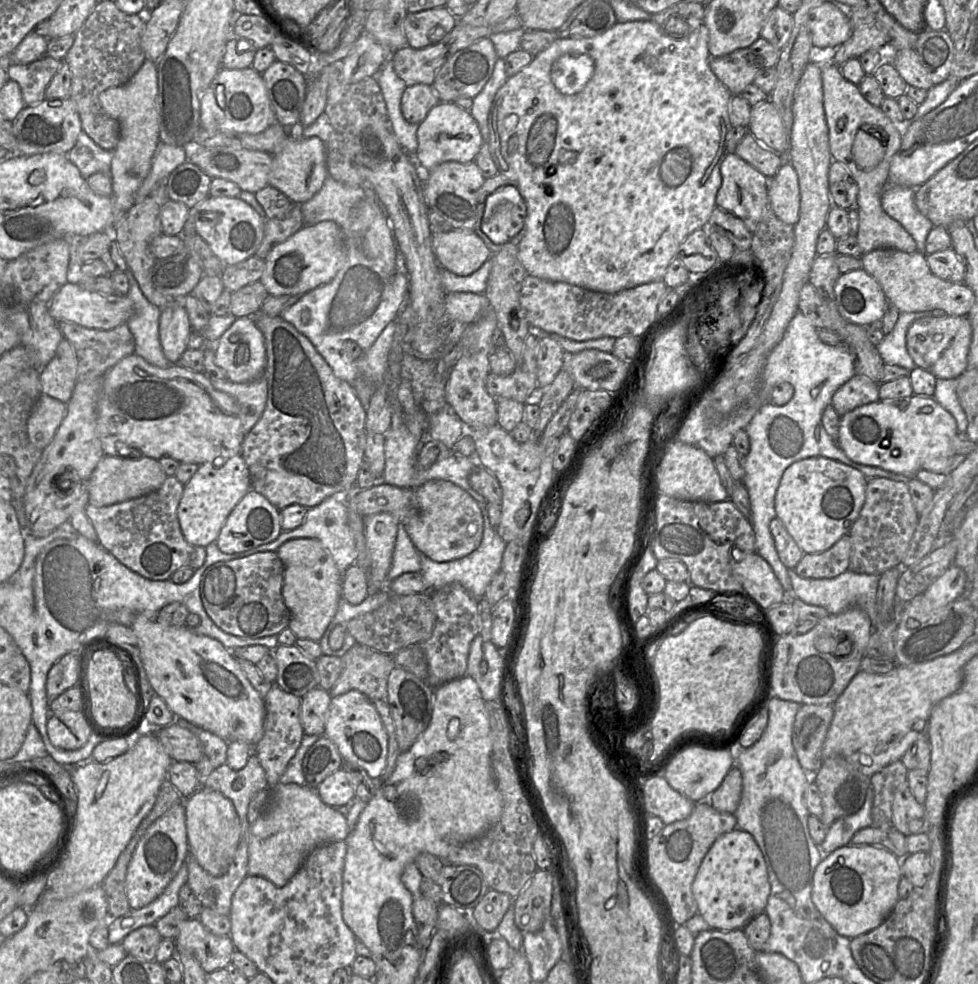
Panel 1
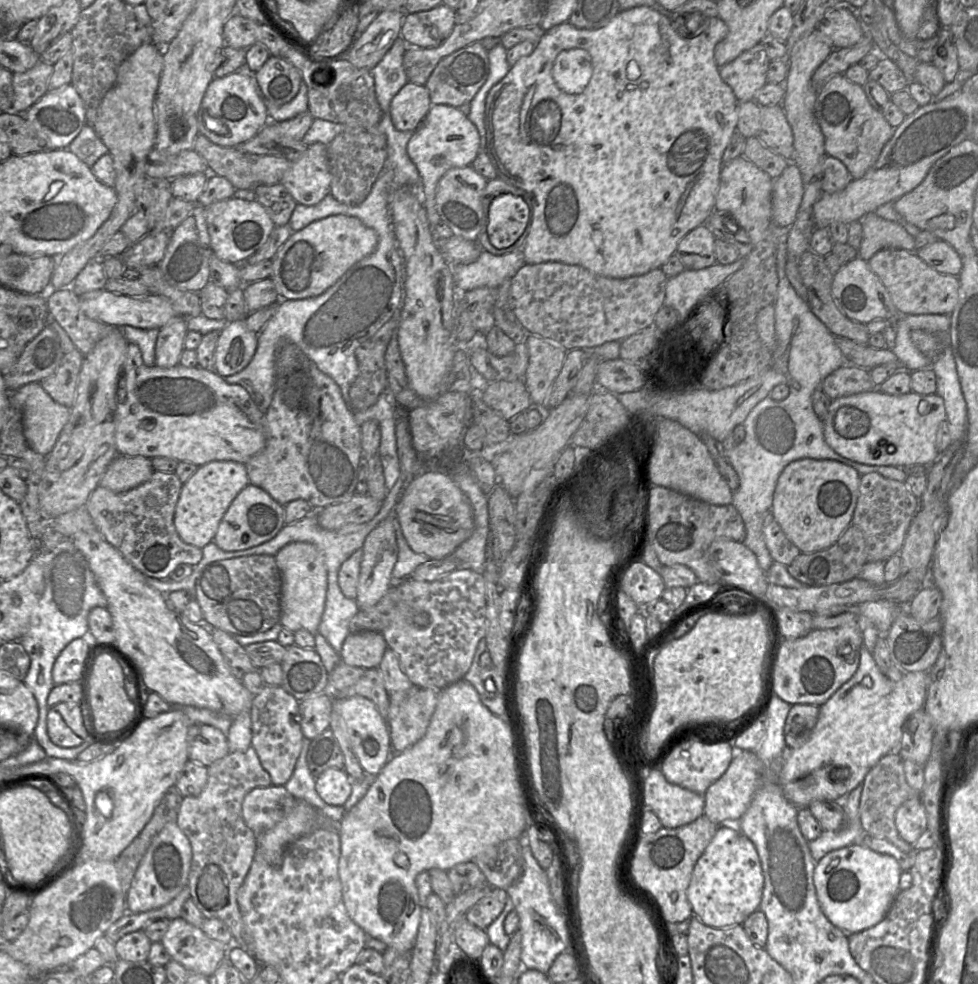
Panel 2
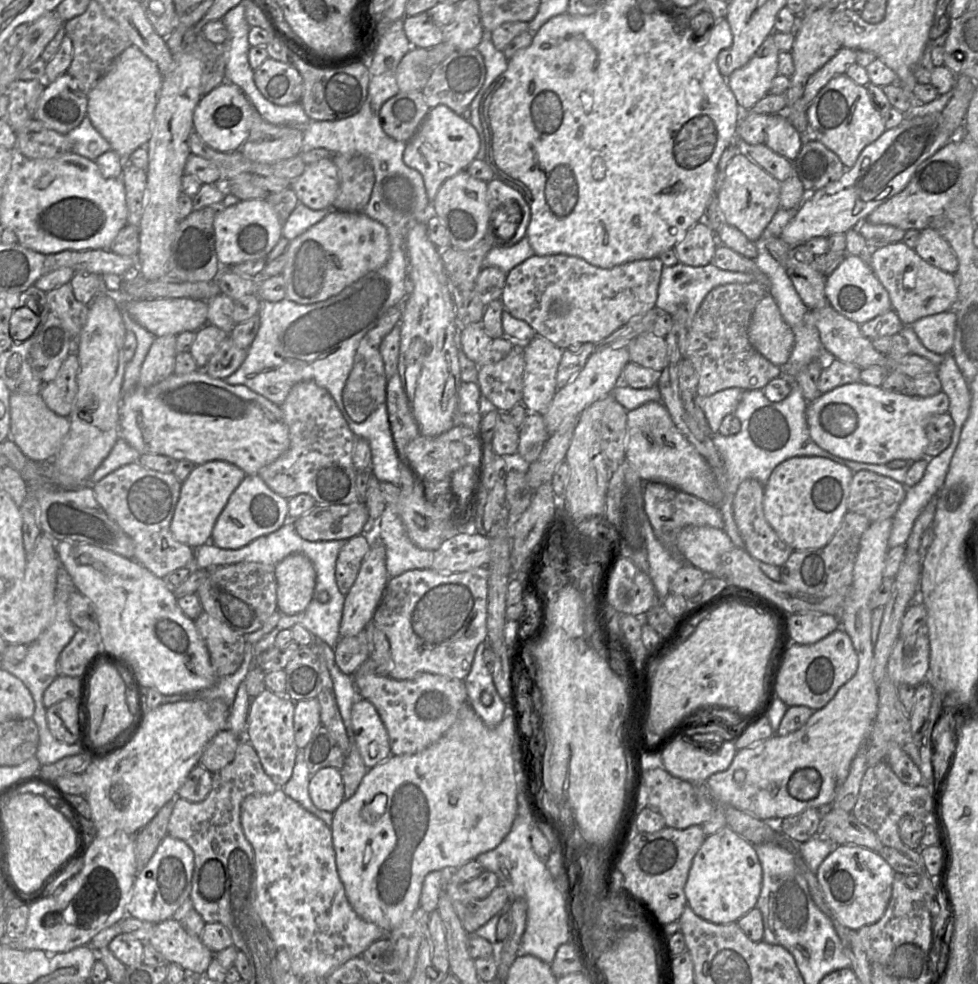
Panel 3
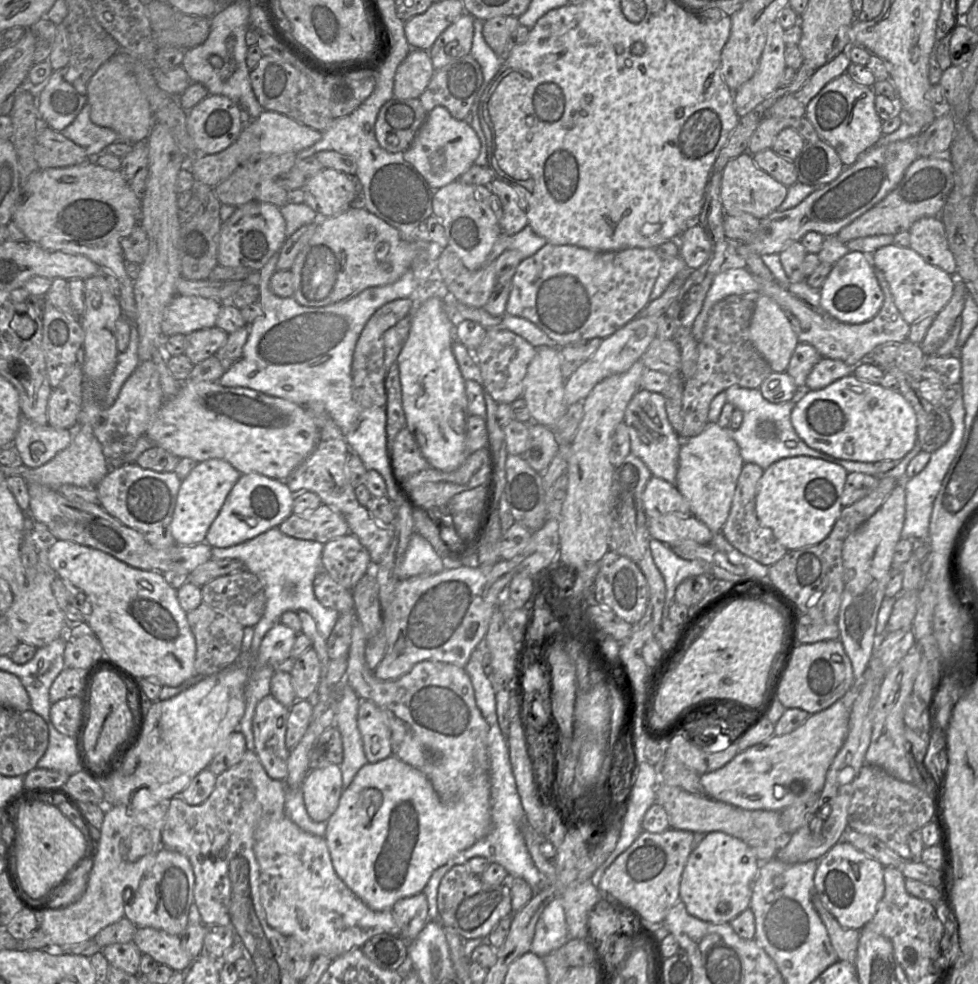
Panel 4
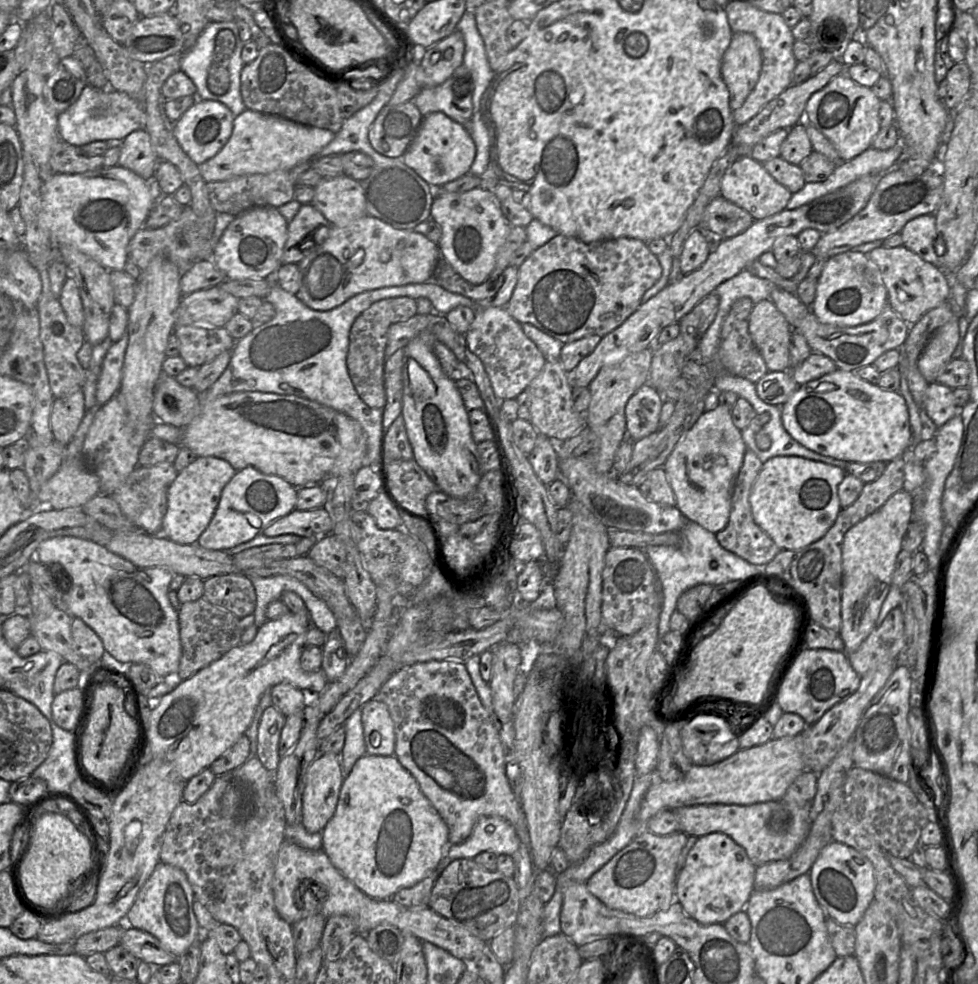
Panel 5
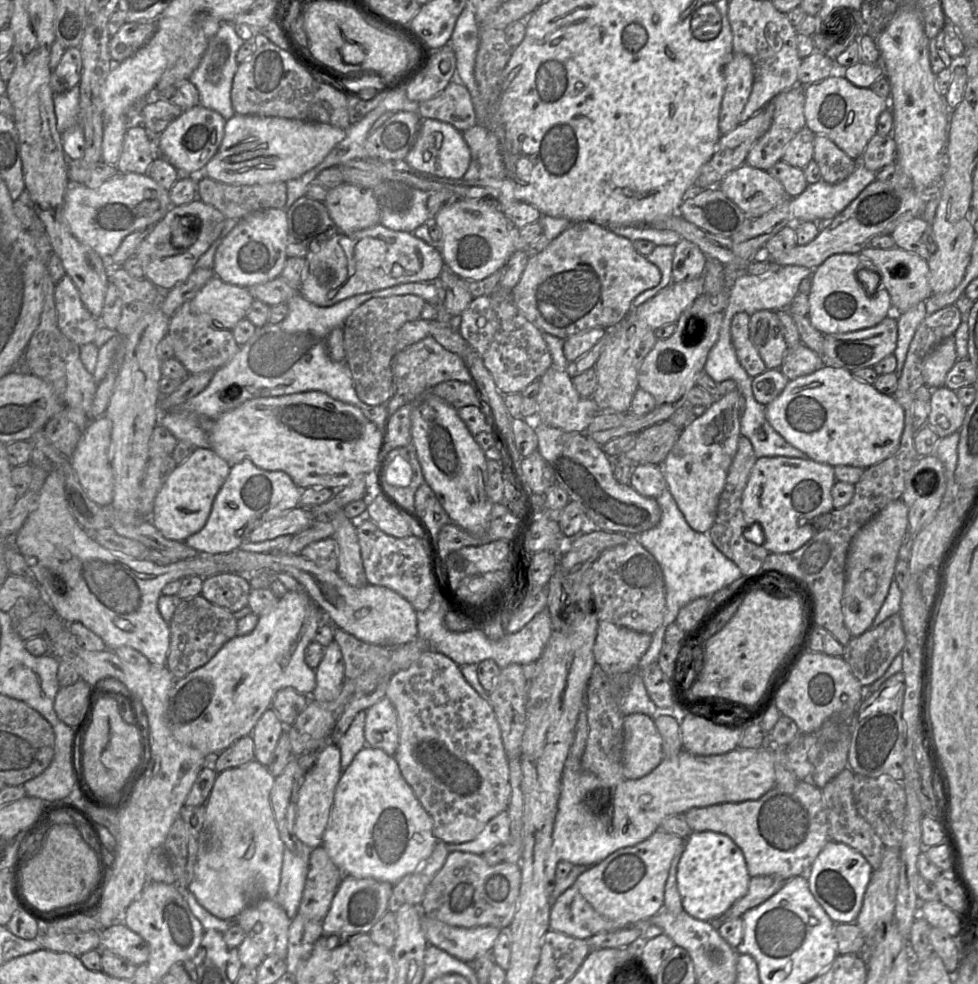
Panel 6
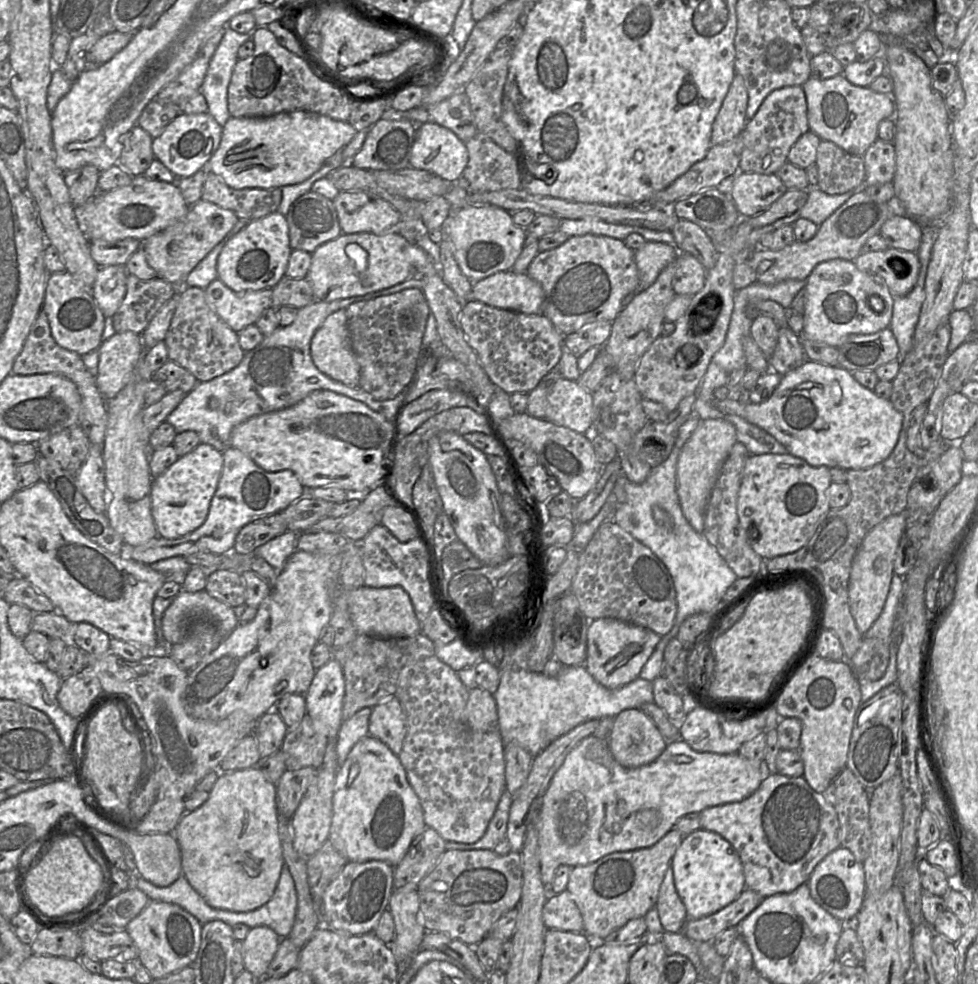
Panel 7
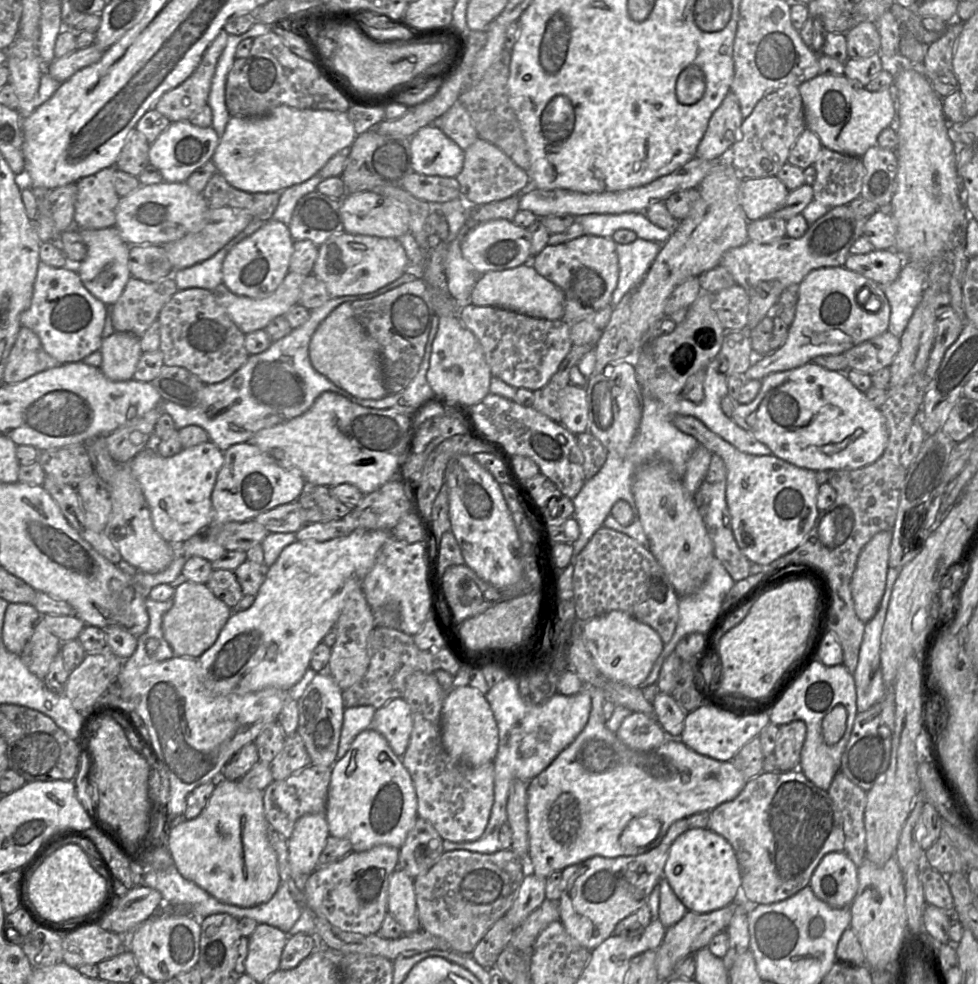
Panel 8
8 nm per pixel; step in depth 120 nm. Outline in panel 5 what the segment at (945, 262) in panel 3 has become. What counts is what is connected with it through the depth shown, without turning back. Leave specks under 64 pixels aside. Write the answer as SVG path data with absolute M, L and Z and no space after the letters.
M926 214L911 219L900 234L904 247L915 252L924 261L940 267L939 256L934 249L934 242L938 236L935 215Z

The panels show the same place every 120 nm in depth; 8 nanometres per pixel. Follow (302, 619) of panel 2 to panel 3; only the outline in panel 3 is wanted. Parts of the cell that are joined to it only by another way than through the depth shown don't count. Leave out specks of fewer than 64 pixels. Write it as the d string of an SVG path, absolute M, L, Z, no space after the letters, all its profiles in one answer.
M290 554L275 565L274 573L278 611L285 615L303 612L316 585L316 572L310 559L303 554Z

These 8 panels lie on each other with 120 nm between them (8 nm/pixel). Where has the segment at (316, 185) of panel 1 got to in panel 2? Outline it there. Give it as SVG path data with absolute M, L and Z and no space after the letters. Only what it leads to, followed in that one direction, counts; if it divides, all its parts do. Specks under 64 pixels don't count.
M317 142L307 146L306 151L294 162L290 162L279 184L282 184L298 203L312 206L330 193L326 145Z

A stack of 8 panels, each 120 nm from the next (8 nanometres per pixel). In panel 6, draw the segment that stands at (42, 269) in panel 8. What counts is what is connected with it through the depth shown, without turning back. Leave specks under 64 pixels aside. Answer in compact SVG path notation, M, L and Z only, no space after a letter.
M67 274L55 283L54 300L61 332L78 346L93 343L100 321L85 308L77 287Z

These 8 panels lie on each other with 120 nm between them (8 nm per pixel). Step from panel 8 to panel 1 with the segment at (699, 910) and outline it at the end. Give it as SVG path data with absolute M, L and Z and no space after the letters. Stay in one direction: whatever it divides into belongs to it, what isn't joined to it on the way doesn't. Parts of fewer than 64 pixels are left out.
M739 828L724 833L712 844L692 883L698 914L711 929L732 931L765 913L770 882L763 854L754 837Z

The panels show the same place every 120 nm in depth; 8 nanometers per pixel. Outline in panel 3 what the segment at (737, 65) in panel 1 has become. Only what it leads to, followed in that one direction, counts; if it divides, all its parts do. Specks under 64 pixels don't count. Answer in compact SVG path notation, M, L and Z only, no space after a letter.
M769 35L751 59L727 78L727 84L742 111L752 108L770 89L778 75L779 50Z

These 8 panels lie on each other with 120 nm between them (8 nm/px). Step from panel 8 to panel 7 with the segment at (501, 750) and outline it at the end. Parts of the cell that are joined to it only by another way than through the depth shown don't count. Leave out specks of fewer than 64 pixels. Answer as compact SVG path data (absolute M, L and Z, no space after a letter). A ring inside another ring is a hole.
M566 665L554 677L527 669L503 670L493 697L504 747L518 744L533 757L557 738L586 721L616 717L624 710L640 709L645 703L654 703L653 685L650 681L638 677L620 688L607 689L587 672L585 666ZM507 790L501 796L485 834L473 844L445 842L446 850L493 850L505 837L513 796Z

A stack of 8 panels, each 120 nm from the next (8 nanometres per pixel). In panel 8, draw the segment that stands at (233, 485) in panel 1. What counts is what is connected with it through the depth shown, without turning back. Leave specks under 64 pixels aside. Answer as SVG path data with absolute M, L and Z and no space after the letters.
M210 440L183 448L171 457L162 457L156 451L145 448L129 462L131 472L139 482L150 510L153 527L166 542L179 546L211 525L214 517L211 495L223 463L224 452Z

